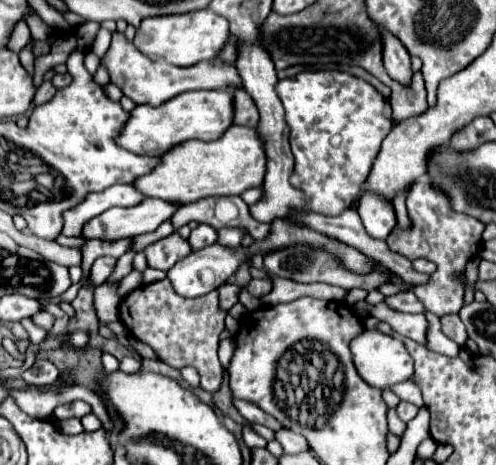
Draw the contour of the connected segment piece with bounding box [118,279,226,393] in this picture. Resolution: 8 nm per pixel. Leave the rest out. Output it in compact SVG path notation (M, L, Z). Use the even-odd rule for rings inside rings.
M168 279L142 285L128 293L118 307L120 321L138 341L150 345L160 361L174 369L194 367L200 373L200 387L208 393L216 393L222 383L224 369L218 361L218 335L224 331L226 311L218 307L218 293L186 299L180 297Z

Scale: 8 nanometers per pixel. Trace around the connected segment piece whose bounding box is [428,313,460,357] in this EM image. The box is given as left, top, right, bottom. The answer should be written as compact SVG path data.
M428 313L428 321L430 321L430 327L428 327L428 349L436 351L436 353L442 353L442 355L448 355L448 357L456 357L460 353L460 347L454 341L450 341L440 331L438 317Z

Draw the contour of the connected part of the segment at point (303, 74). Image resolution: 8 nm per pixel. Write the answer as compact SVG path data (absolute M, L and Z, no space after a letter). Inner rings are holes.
M334 69L300 71L294 77L280 79L276 93L284 103L290 127L294 155L290 183L304 191L306 203L314 213L340 215L360 197L360 185L380 151L380 143L394 125L386 117L388 99L368 81Z

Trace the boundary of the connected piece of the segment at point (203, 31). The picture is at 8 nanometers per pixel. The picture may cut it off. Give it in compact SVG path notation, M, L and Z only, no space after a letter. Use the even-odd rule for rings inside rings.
M208 9L180 13L180 15L158 15L148 17L140 27L136 29L134 45L140 53L148 55L148 59L160 59L168 61L172 65L190 67L198 61L210 61L218 55L218 51L224 47L228 39L228 21Z

